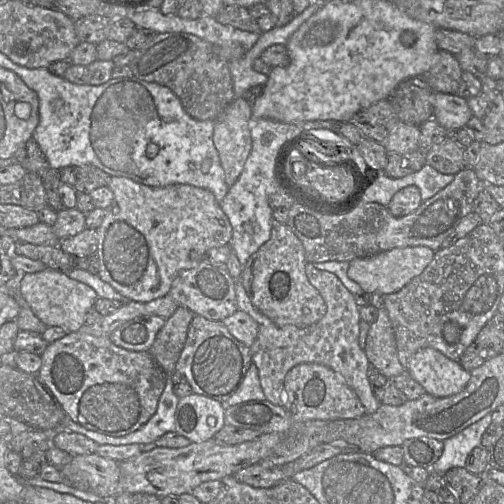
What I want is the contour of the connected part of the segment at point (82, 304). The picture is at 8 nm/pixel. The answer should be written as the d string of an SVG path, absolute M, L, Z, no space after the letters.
M51 269L25 273L20 279L20 293L35 316L47 327L61 327L68 332L78 331L85 325L86 313L98 297L90 286Z

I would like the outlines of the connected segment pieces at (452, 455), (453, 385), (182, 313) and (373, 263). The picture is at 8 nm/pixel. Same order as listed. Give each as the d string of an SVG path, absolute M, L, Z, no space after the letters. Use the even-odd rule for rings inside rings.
M487 414L461 432L444 440L442 454L432 465L431 470L445 475L451 468L465 467L468 455L475 447L481 445L482 435L491 423L491 414Z
M434 348L417 351L408 362L406 372L435 397L448 397L460 393L470 379L459 361L446 357Z
M178 307L174 314L166 319L165 325L148 351L168 375L175 373L176 363L184 348L194 316L189 309Z
M408 246L394 248L376 255L356 258L349 262L348 277L358 283L364 293L380 292L384 295L396 293L413 278L419 276L430 264L434 251L426 246Z

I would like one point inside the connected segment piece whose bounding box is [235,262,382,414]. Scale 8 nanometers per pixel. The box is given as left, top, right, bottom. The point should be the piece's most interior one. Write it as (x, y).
(333, 341)

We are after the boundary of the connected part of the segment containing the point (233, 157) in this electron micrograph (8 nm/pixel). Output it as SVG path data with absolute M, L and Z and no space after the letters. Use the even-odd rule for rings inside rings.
M235 98L215 119L213 143L229 187L240 176L251 152L251 119L252 107L244 98Z

